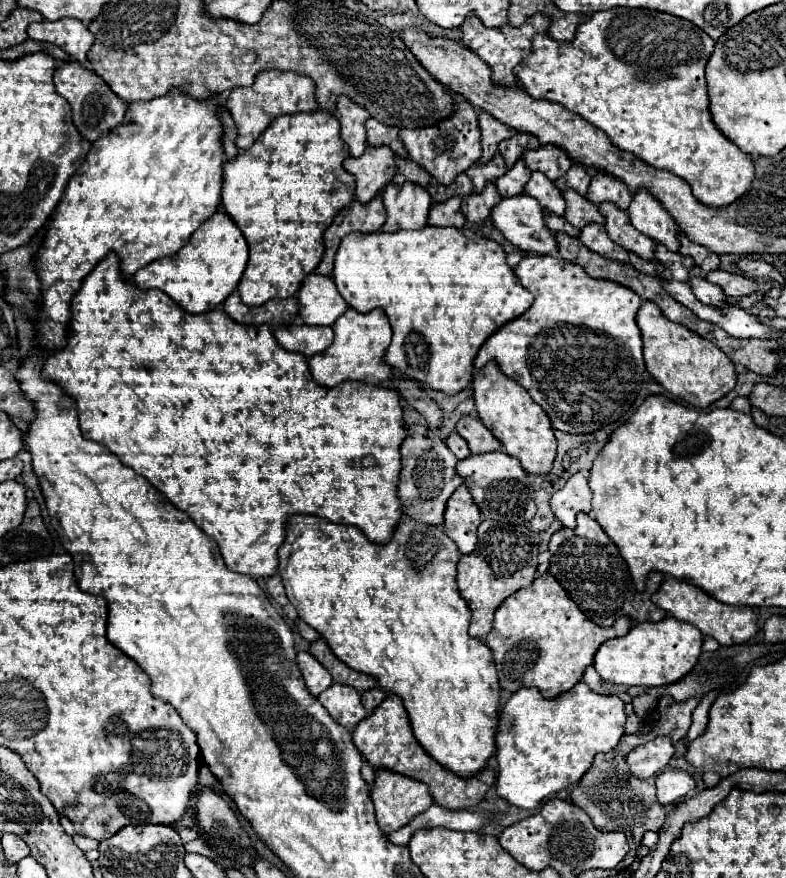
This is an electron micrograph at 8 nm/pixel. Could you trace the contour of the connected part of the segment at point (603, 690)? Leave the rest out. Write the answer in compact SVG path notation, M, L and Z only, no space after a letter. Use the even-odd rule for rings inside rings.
M589 666L583 674L583 682L597 694L615 694L615 686L611 688L609 684L603 684L603 680L599 678L599 674L593 670L593 666Z

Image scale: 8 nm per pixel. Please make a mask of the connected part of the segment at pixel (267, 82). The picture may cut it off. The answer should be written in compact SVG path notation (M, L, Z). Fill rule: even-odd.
M267 70L255 78L255 84L249 88L235 88L227 94L225 108L229 110L235 126L237 126L237 138L235 146L239 150L247 150L259 134L269 126L273 116L291 114L291 112L311 112L317 108L315 96L313 96L315 84L311 78L297 74L297 72L279 72L279 70ZM261 92L261 94L259 94Z

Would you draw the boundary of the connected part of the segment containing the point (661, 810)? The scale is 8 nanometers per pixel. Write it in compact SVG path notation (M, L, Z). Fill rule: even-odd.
M623 736L623 744L625 744L621 746L623 750L615 748L611 752L603 752L595 756L593 766L587 770L587 774L583 774L577 788L571 792L571 802L583 808L601 832L603 830L625 832L625 836L629 836L631 852L635 852L647 830L657 832L659 826L663 826L663 818L667 816L669 806L663 806L655 796L655 776L639 780L629 772L627 754L631 752L631 748L635 748L635 742L631 744L631 740L633 740L631 736ZM617 824L637 824L637 826L633 826L631 830L627 828L623 830Z

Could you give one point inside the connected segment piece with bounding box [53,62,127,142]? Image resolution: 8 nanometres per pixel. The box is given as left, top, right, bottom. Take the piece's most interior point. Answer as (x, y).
(96, 110)

